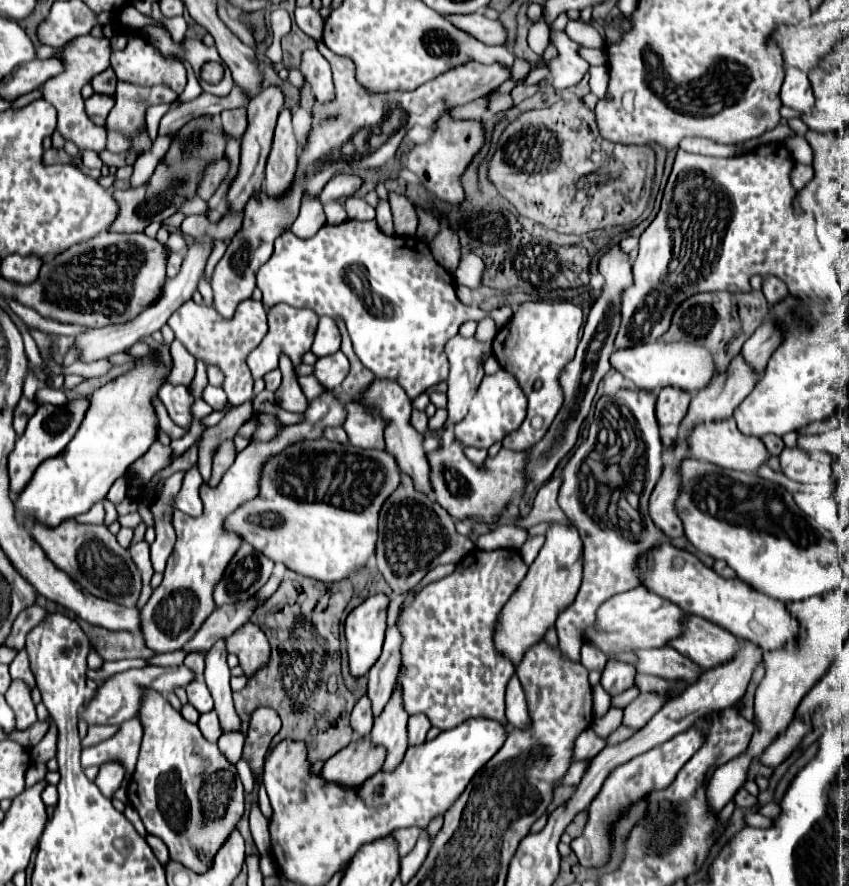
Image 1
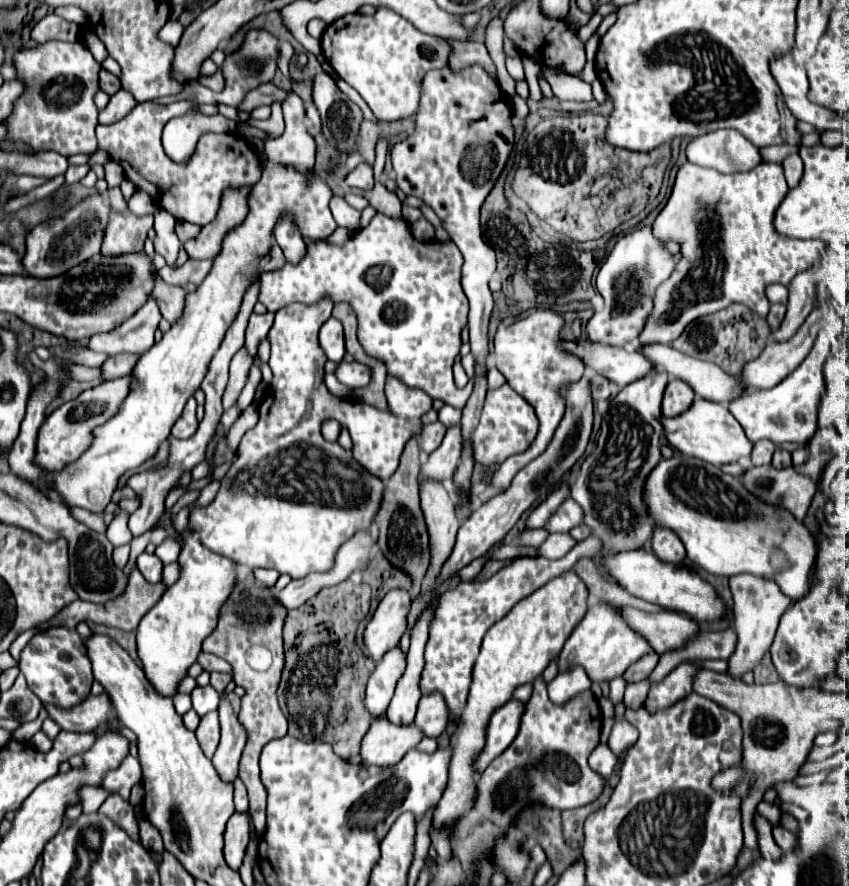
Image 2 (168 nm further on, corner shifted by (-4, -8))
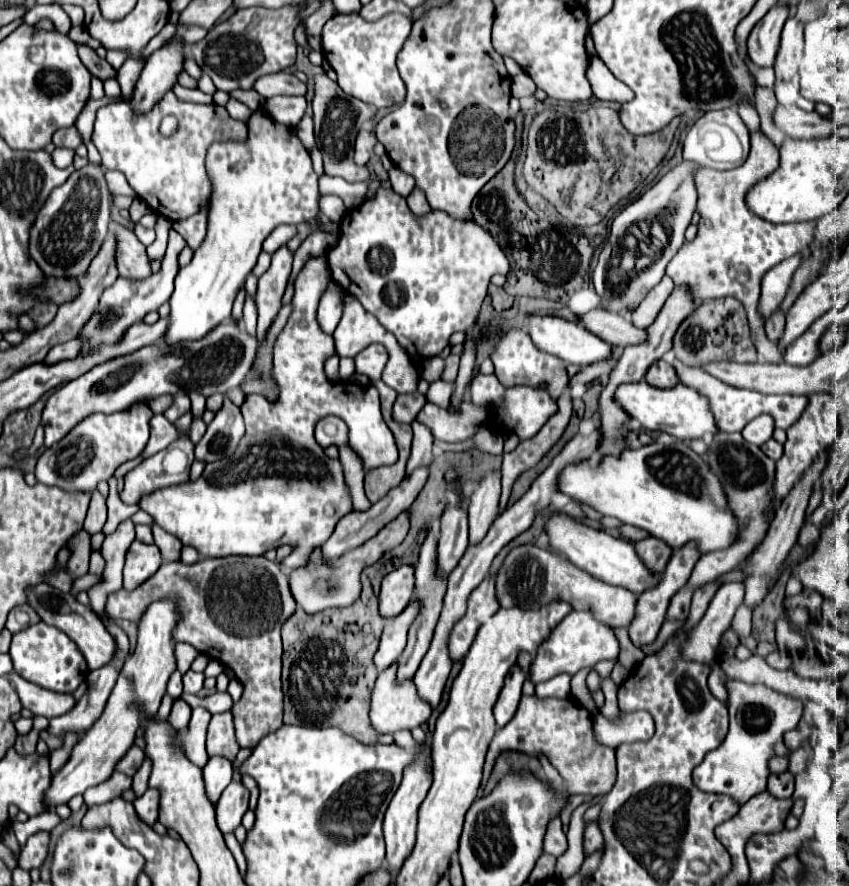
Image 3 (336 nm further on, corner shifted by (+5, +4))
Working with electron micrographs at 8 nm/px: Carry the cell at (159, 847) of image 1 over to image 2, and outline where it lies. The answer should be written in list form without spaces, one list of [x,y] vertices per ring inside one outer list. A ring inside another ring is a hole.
[[[141,819],[141,823],[139,823],[139,839],[141,839],[141,845],[147,851],[153,851],[153,853],[159,853],[159,855],[165,851],[159,831],[147,819]]]

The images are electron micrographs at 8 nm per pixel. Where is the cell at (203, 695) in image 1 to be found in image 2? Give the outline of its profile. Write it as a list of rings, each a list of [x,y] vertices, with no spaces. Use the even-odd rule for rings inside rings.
[[[207,685],[207,687],[195,687],[191,693],[191,699],[193,699],[193,709],[197,711],[197,715],[203,717],[211,711],[217,711],[221,697],[211,685]]]

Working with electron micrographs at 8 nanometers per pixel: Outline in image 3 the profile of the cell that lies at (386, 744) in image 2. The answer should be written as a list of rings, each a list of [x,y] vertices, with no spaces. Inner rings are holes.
[[[392,663],[390,667],[386,667],[380,673],[376,687],[372,691],[370,717],[372,717],[372,725],[382,735],[396,733],[400,729],[414,729],[414,727],[426,723],[430,713],[432,713],[432,707],[428,707],[428,703],[424,703],[424,699],[420,699],[420,695],[416,695],[416,685],[412,683],[412,679],[408,683],[396,683],[396,663]]]

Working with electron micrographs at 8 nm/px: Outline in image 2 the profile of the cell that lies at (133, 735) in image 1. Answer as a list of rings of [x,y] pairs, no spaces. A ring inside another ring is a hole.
[[[127,755],[117,769],[107,771],[107,775],[103,777],[103,789],[117,791],[125,801],[129,801],[131,787],[139,781],[141,781],[141,763],[137,757]]]

